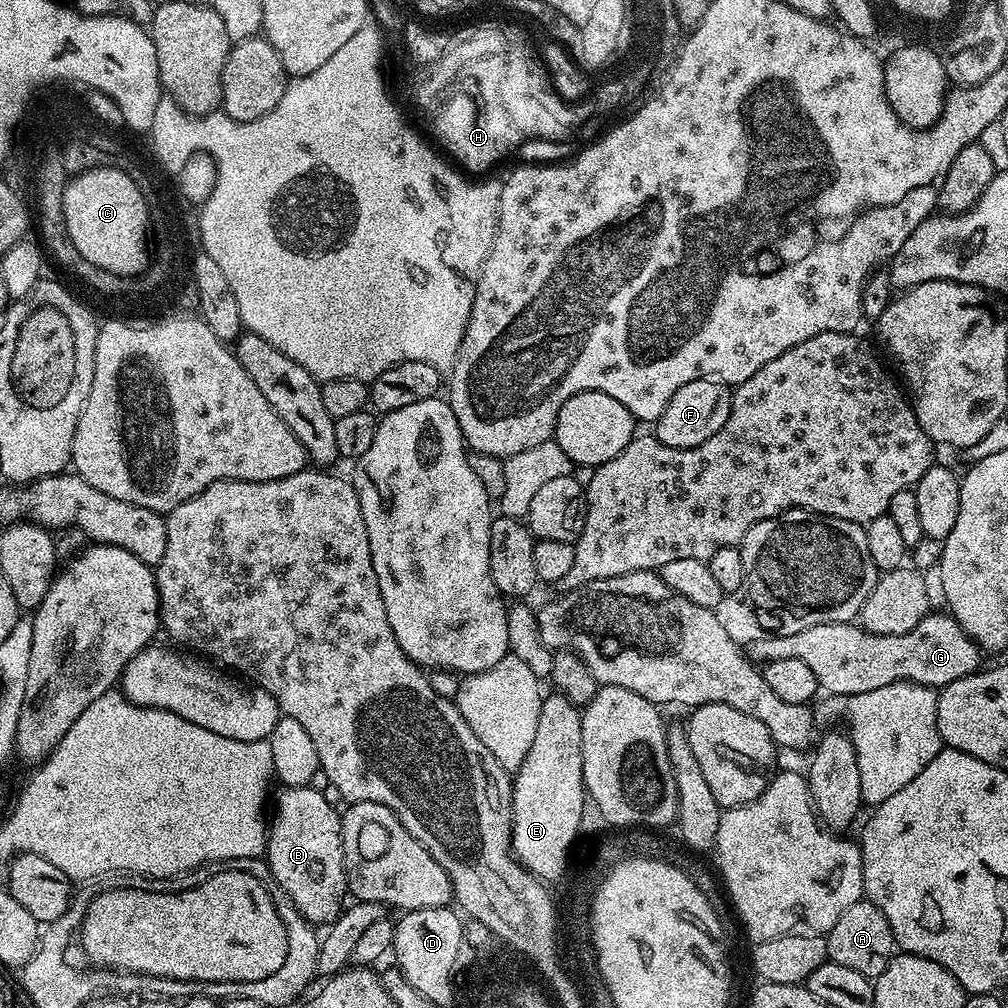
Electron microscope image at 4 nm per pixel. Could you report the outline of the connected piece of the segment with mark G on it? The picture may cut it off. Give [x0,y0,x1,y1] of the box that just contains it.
[750,611,982,697]

